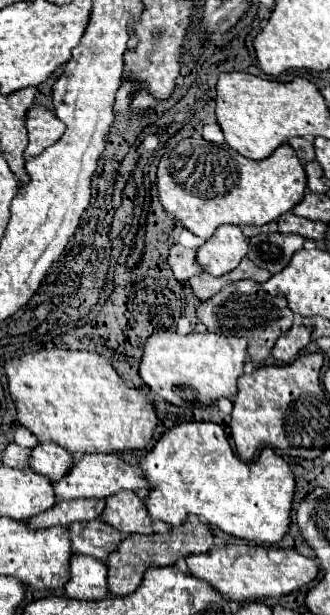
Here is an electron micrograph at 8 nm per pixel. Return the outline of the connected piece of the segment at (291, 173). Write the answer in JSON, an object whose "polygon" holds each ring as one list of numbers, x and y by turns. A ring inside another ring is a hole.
{"polygon":[[183,138,175,144,175,148,161,156,157,168,157,194,161,206,167,214,173,214,175,220,179,220,189,232,203,240,211,238,215,228,221,224,263,226,271,220,277,220,303,198,303,192,307,188,303,164,289,144,281,144,269,158,263,160,249,160,233,148,225,146,227,144,207,144,207,140,203,138]]}

